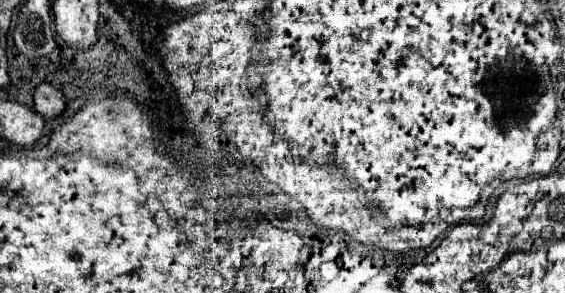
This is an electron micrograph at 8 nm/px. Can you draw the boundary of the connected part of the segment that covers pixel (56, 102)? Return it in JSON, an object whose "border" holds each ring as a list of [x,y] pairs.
{"border":[[[42,82],[34,88],[34,110],[44,118],[56,118],[66,108],[62,100],[62,92],[52,84]]]}

